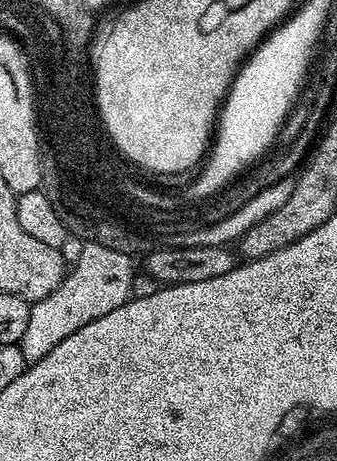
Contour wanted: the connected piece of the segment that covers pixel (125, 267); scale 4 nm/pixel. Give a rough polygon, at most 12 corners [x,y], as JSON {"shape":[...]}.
{"shape":[[87,241],[20,341],[36,363],[129,301],[129,254]]}

